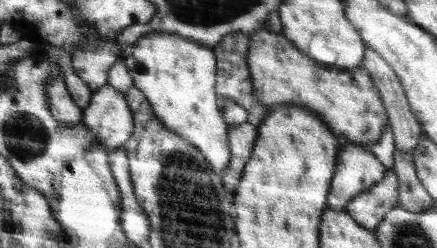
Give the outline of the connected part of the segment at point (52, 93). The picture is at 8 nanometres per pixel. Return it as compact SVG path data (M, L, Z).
M55 76L47 86L47 97L53 115L64 125L84 122L85 110L78 105L64 76Z

